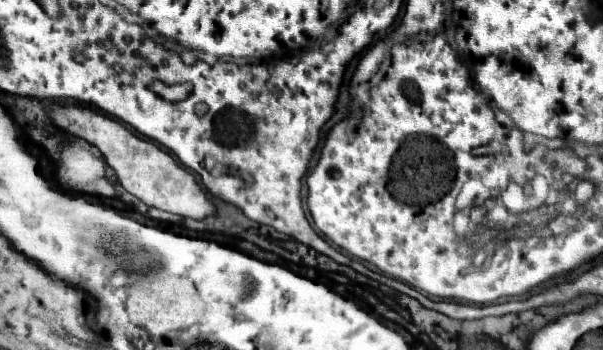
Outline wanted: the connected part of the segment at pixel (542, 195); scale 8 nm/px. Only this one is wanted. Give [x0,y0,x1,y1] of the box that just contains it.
[533,176,550,206]

